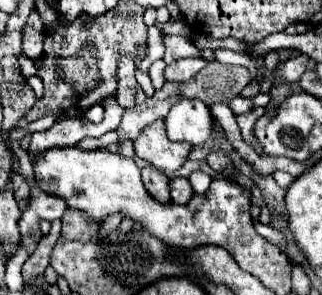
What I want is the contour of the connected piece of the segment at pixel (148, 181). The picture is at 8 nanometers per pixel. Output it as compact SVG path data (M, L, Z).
M143 167L141 175L143 175L143 185L149 191L149 195L155 197L157 201L169 205L171 203L169 179L159 169L155 169L155 167Z

